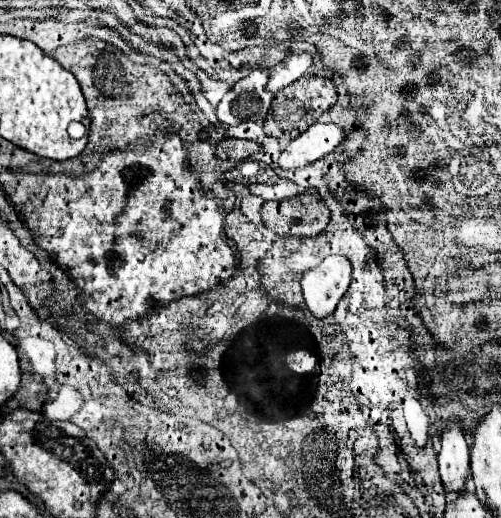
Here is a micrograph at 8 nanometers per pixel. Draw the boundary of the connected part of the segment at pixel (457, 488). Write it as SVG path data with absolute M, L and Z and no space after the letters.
M451 421L441 433L439 473L447 493L463 493L467 489L467 481L471 477L469 445L455 421Z

